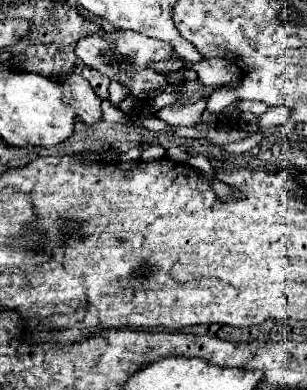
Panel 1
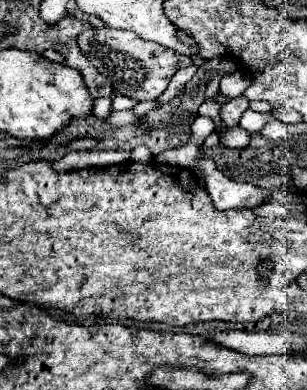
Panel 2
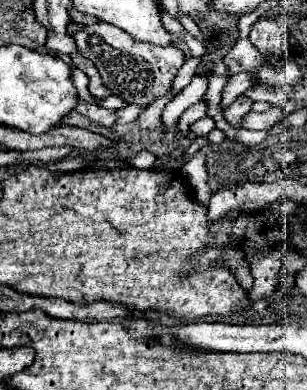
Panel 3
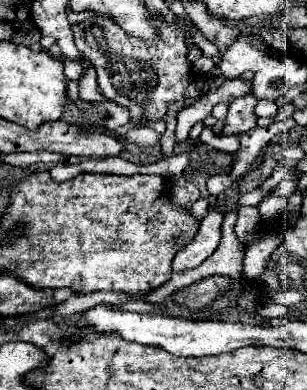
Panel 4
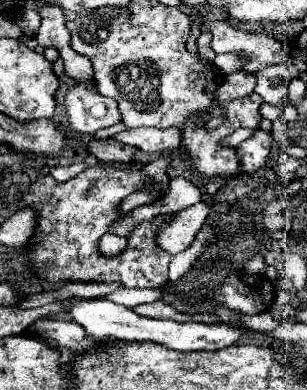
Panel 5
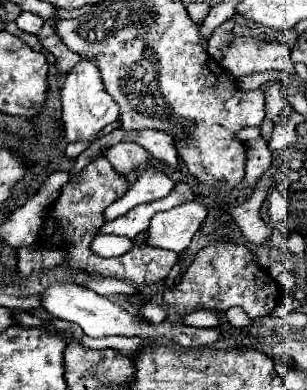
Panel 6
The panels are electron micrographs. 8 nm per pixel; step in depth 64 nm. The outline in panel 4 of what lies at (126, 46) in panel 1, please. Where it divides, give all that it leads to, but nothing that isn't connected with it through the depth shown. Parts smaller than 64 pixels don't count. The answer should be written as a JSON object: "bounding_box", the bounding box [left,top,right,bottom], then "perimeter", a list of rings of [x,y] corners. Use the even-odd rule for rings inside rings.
{"bounding_box":[72,14,194,124],"perimeter":[[[92,14],[72,28],[80,54],[96,68],[100,92],[128,108],[134,124],[142,118],[162,120],[168,104],[184,100],[184,92],[194,80],[194,72],[188,62],[188,48],[184,44],[184,28],[180,24],[166,26],[156,14],[154,20],[160,26],[160,40],[136,40],[118,24],[112,24],[112,20]]]}

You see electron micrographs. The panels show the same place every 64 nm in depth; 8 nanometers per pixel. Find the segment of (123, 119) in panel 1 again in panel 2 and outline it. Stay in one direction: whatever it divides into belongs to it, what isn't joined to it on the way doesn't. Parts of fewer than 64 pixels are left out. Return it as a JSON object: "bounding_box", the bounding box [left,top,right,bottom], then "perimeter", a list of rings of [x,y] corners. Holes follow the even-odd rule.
{"bounding_box":[93,97,111,119],"perimeter":[[[111,97],[94,99],[93,114],[99,119],[106,118],[111,113]]]}

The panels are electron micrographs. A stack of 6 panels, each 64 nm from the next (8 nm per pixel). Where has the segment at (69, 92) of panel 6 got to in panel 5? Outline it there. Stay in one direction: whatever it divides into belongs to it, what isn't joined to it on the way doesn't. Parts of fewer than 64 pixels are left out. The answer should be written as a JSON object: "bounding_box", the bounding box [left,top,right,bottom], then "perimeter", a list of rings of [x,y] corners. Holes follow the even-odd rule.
{"bounding_box":[66,80,122,134],"perimeter":[[[76,80],[76,86],[66,92],[66,110],[70,130],[76,134],[94,134],[100,128],[122,122],[116,100],[108,100],[96,92],[96,86],[86,86]]]}

